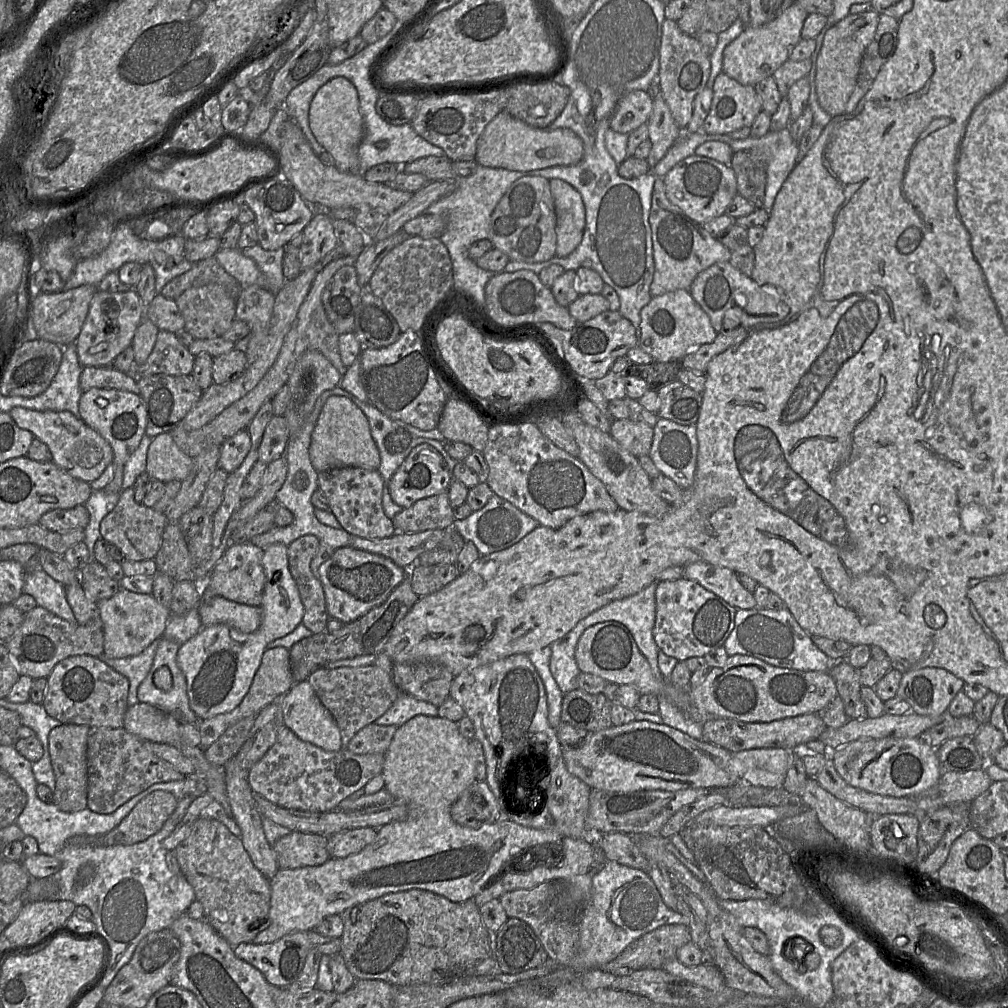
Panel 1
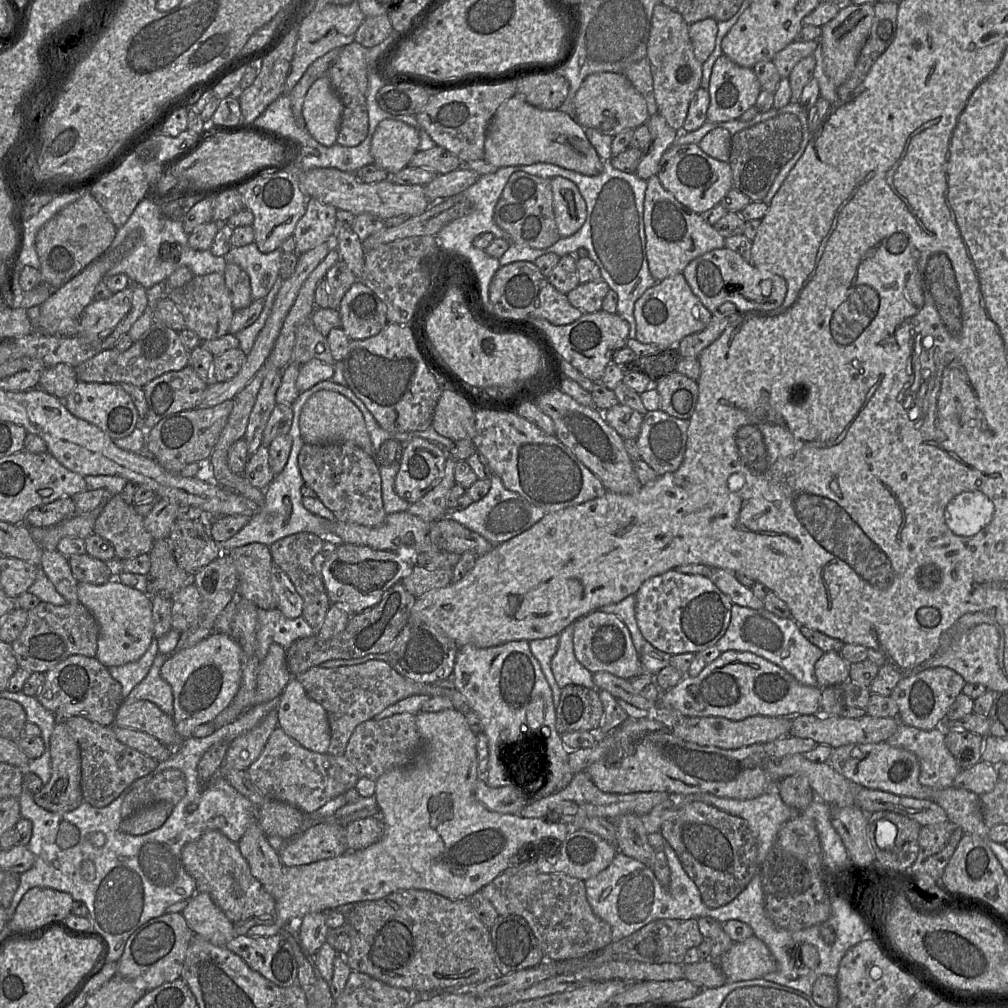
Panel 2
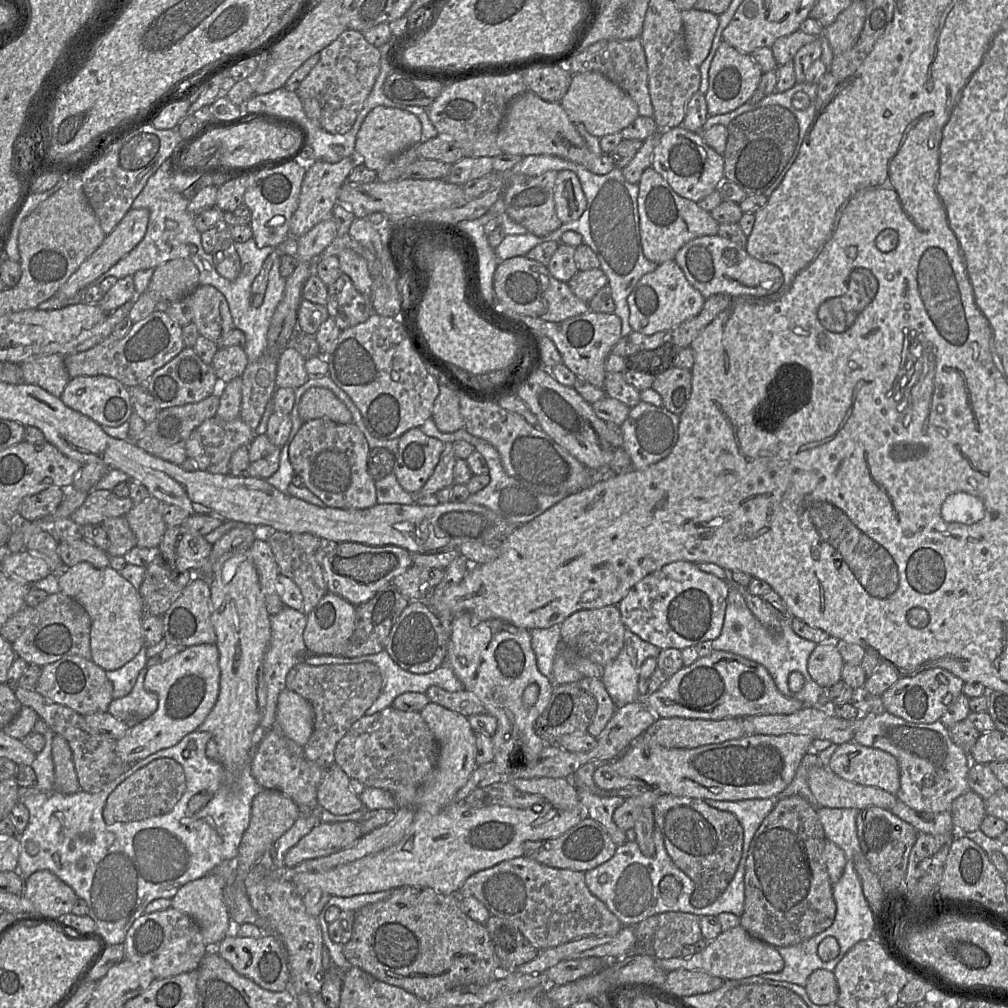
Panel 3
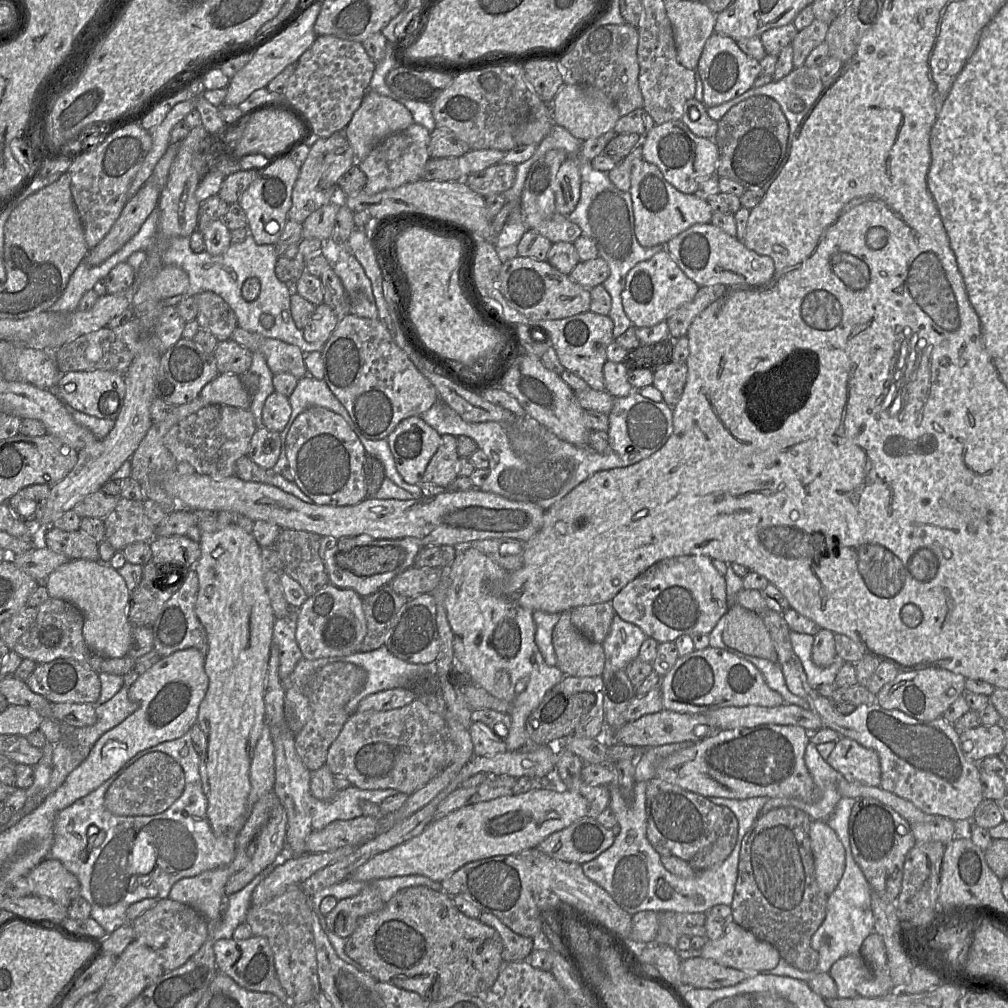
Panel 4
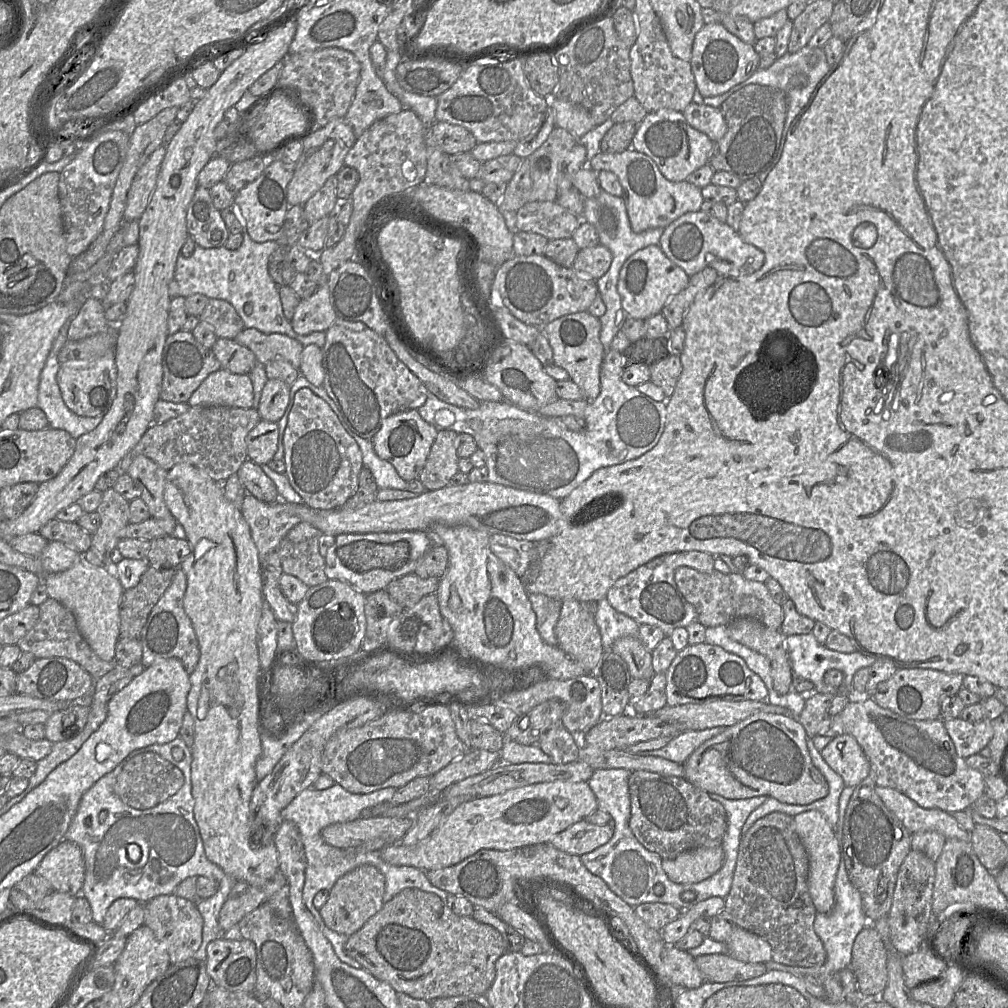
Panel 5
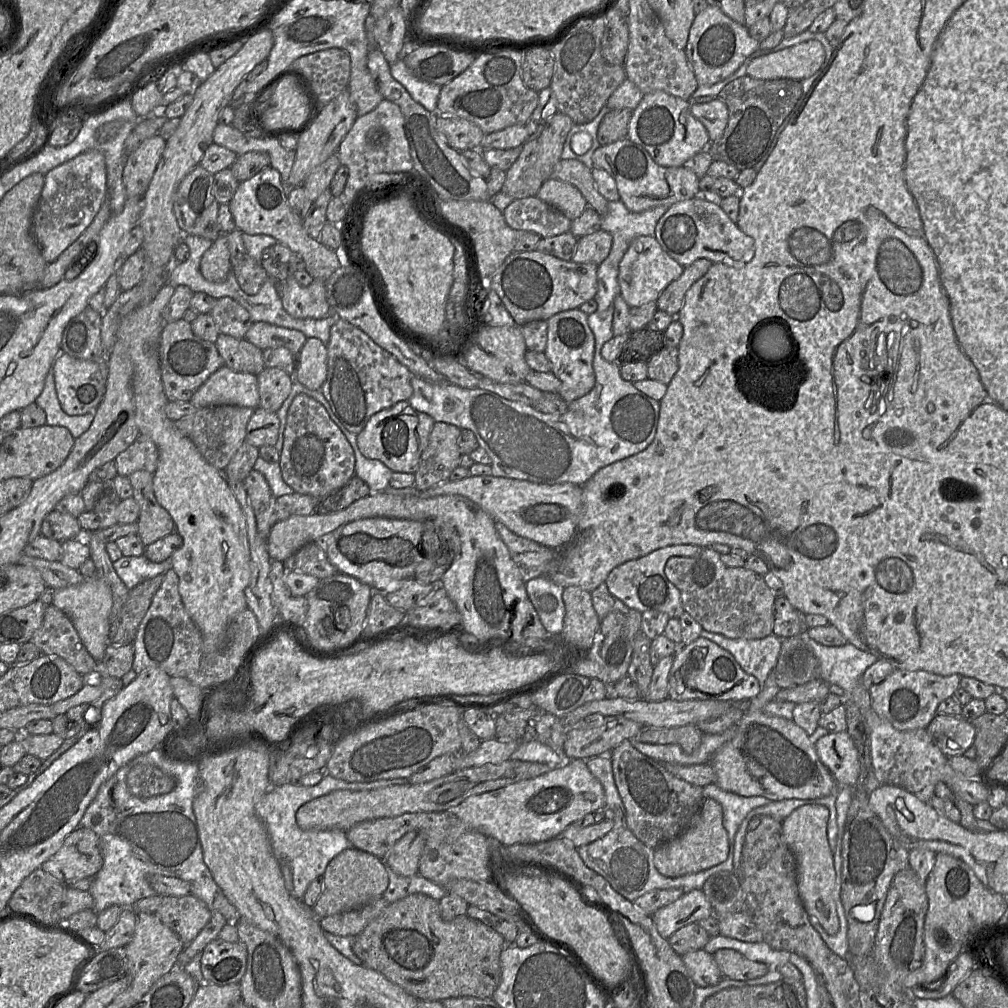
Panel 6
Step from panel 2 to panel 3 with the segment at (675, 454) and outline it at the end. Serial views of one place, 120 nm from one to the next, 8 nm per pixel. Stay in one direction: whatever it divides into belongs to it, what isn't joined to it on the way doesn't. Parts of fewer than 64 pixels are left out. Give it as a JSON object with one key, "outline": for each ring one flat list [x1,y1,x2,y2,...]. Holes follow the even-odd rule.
{"outline":[[640,401,630,408,626,420,620,426,623,434,623,449,631,458,635,470,643,470,667,457,678,439,680,418,664,407]]}

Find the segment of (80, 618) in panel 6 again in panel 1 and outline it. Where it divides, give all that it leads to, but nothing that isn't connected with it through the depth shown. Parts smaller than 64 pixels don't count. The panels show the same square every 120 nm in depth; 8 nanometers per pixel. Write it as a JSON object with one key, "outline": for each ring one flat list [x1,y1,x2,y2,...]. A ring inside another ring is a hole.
{"outline":[[119,591,111,598,96,603,104,635,103,654,109,658,125,658,140,654,153,641,163,636,170,608,160,604,151,594]]}

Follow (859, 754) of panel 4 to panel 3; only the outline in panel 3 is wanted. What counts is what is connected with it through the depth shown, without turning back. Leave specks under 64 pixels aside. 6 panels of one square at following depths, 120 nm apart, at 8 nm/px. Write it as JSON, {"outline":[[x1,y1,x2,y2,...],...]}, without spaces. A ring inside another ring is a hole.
{"outline":[[853,741,837,747,828,768,846,781,877,787,892,795,896,795,900,788,896,758,880,749]]}

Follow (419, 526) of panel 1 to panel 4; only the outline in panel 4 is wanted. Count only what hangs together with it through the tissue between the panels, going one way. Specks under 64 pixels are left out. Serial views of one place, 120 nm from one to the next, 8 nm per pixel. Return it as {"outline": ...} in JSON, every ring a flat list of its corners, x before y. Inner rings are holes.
{"outline":[[445,434,441,444,430,460,421,482,447,488,457,478,460,456,457,452,457,437]]}

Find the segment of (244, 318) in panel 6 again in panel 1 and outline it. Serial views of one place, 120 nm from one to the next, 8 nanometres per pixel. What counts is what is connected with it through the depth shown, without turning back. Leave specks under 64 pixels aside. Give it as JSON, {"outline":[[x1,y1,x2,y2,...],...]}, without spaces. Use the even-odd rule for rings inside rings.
{"outline":[[218,284,189,288,176,298,175,302,184,317,185,330,195,339,221,337,235,319,236,300]]}

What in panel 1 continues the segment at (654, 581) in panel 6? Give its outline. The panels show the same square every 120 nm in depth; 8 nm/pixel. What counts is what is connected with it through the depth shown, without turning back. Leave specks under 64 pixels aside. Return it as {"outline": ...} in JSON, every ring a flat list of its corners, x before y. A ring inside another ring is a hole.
{"outline":[[681,577,658,581,655,601,654,640,663,653,680,662,691,657,703,657,723,646,734,627,737,609,694,580]]}

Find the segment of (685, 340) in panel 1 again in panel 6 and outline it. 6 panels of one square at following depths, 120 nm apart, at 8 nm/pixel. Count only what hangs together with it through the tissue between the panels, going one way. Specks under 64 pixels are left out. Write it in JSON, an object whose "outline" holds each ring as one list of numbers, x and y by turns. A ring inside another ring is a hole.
{"outline":[[654,236,637,237,632,241,619,264,620,295,630,308,656,302,661,292,678,279,683,271,684,267,662,249]]}

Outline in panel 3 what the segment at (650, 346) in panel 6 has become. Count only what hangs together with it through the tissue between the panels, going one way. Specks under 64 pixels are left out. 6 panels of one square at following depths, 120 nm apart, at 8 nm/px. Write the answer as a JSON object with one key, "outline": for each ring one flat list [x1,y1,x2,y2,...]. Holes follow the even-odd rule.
{"outline":[[668,337,653,350,639,350,625,357,626,369,656,376,674,366,679,349]]}

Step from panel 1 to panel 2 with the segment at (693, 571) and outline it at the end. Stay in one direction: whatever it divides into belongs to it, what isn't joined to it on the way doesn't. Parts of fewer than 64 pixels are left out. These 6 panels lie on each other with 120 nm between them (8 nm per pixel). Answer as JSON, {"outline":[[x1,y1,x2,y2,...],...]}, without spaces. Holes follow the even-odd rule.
{"outline":[[711,568,707,576,734,604,753,609,763,609,763,600,757,598,752,590,743,586,734,573,725,569]]}

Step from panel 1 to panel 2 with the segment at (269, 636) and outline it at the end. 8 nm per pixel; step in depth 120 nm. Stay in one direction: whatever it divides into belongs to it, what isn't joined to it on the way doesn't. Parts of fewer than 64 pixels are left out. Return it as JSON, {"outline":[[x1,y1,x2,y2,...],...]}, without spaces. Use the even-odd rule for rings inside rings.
{"outline":[[274,563,271,568,271,587,276,598,276,608,284,616,293,619,302,615,302,597,298,594,289,576],[213,632,196,645,168,656,161,667,161,676,171,686,172,719,182,739,191,737,197,726,212,722,231,703,240,688,242,665,240,645,220,632]]}

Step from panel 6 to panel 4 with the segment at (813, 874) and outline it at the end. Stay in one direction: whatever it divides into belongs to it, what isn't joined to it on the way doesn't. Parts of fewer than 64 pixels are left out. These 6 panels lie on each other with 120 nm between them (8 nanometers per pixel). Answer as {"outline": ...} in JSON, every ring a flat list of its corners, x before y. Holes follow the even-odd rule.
{"outline":[[812,821,809,836,816,882,819,889,829,896,843,875,845,850,835,831,825,821]]}

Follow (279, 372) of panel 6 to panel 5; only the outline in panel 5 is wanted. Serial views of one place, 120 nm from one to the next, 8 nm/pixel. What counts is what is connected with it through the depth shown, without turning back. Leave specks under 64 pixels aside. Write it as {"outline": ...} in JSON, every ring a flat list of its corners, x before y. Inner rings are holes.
{"outline":[[279,379,267,380,257,409,261,419,278,423,289,402,290,387]]}

